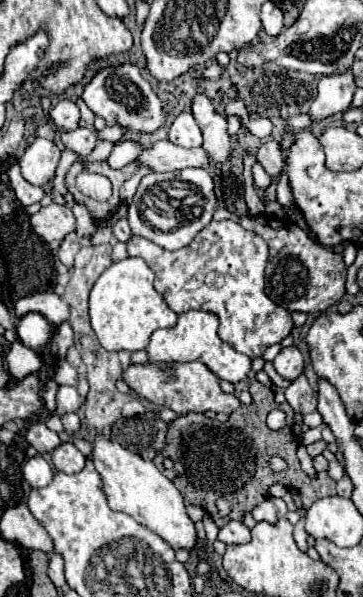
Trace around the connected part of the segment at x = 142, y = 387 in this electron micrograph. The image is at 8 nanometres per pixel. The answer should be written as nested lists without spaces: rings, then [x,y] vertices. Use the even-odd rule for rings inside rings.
[[[200,361],[192,363],[146,363],[146,365],[132,365],[124,369],[124,381],[128,387],[142,399],[148,399],[150,403],[158,407],[168,407],[174,413],[206,413],[206,411],[224,411],[232,413],[240,407],[240,401],[236,395],[228,395],[220,389],[220,379]]]

